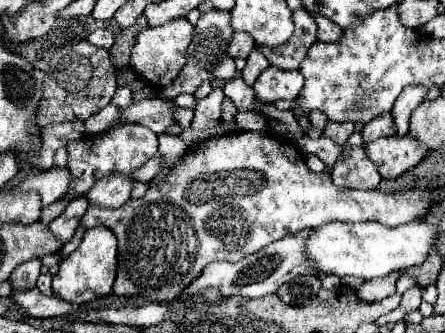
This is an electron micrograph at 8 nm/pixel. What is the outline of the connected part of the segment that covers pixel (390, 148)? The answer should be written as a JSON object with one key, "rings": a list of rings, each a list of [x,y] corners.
{"rings":[[[391,136],[365,146],[365,154],[383,178],[397,178],[411,166],[419,164],[427,154],[427,148],[411,136]]]}

